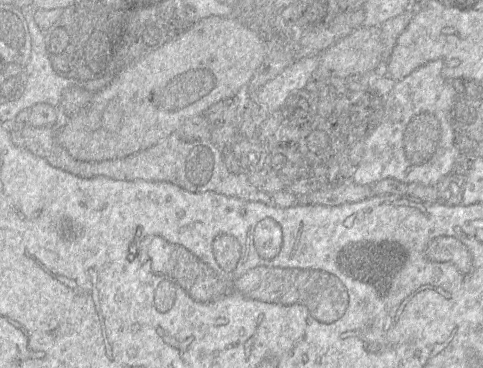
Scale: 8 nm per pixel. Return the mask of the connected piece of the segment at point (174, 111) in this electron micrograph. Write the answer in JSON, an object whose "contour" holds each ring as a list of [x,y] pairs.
{"contour":[[[210,16],[204,19],[200,19],[190,28],[182,31],[182,33],[178,34],[178,36],[172,37],[170,41],[166,42],[158,49],[152,51],[144,58],[123,68],[118,74],[116,74],[111,83],[107,87],[96,92],[91,101],[79,112],[67,119],[60,118],[58,125],[50,126],[56,126],[56,139],[59,145],[62,146],[71,156],[78,160],[101,161],[129,156],[165,140],[172,133],[176,132],[176,130],[185,120],[192,116],[205,113],[205,111],[210,106],[217,103],[218,101],[227,98],[237,98],[242,93],[244,93],[256,70],[266,58],[267,50],[268,46],[264,43],[261,37],[257,33],[246,27],[244,24],[242,24],[234,16]]]}

